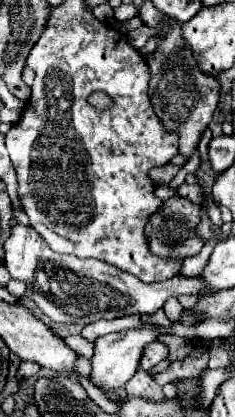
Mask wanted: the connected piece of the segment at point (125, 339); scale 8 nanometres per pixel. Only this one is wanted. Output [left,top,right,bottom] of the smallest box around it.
[91,322,161,390]

